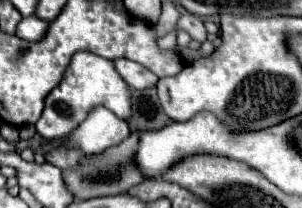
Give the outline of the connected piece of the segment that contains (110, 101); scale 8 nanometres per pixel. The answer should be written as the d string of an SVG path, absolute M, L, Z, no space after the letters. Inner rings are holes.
M82 50L82 52L74 54L68 70L64 72L62 82L48 94L44 112L42 112L40 120L36 122L36 130L46 140L64 138L76 126L80 126L86 120L86 116L90 114L90 110L94 110L96 106L104 106L104 108L112 110L118 118L128 120L132 116L132 94L130 94L130 88L126 86L126 82L122 80L122 76L118 74L112 60L106 60L98 54Z

